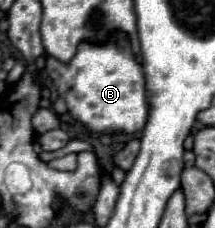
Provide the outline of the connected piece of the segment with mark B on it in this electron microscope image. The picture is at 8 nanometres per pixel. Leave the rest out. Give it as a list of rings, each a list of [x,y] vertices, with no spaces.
[[[111,33],[107,43],[93,45],[81,41],[71,61],[63,63],[47,57],[45,75],[55,85],[59,97],[65,99],[73,119],[95,133],[139,133],[147,123],[145,73],[133,55],[133,47],[125,33]]]

